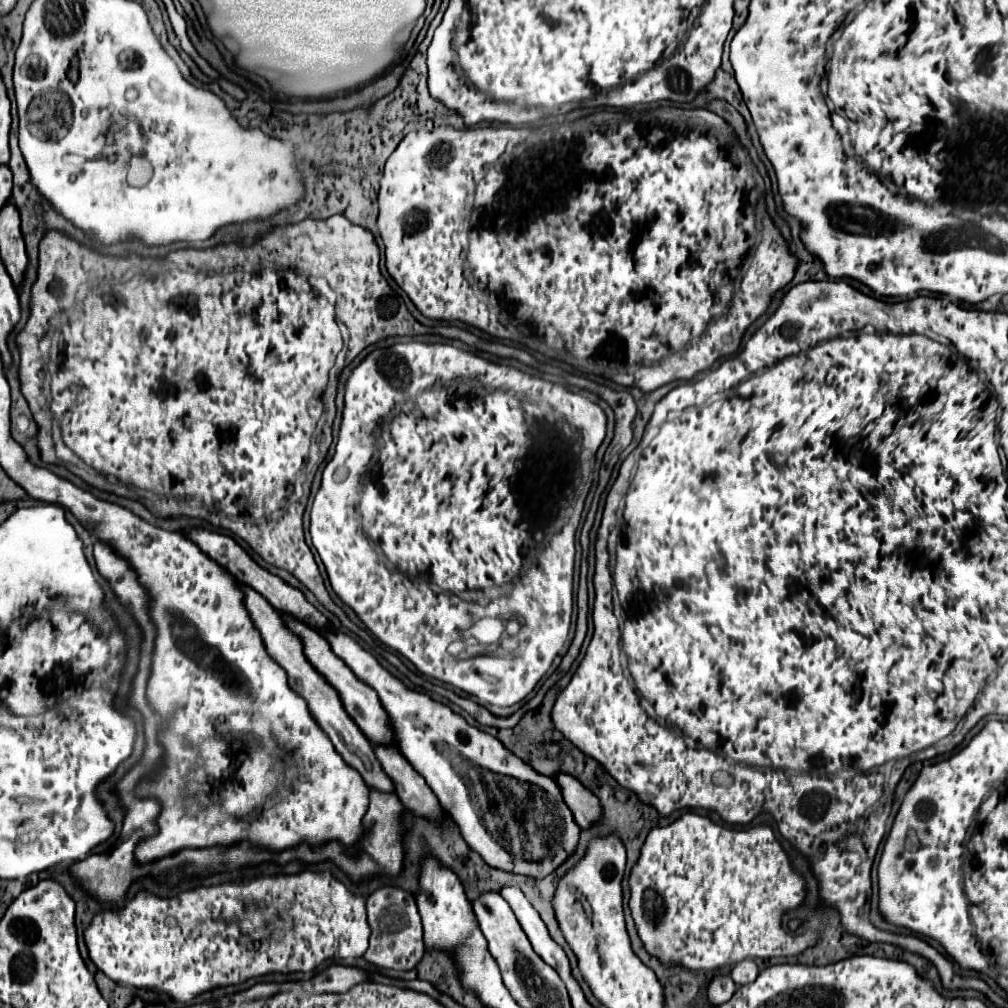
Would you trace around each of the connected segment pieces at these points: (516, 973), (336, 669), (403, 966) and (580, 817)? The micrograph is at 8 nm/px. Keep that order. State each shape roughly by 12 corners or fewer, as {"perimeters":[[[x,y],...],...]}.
{"perimeters":[[[497,892],[473,902],[503,984],[515,990],[553,976]],[[291,616],[307,660],[339,692],[373,742],[393,744],[377,694],[349,672],[329,642]],[[383,886],[367,898],[365,960],[419,964],[425,944],[413,896]],[[567,774],[555,776],[583,830],[603,818],[599,798]]]}

